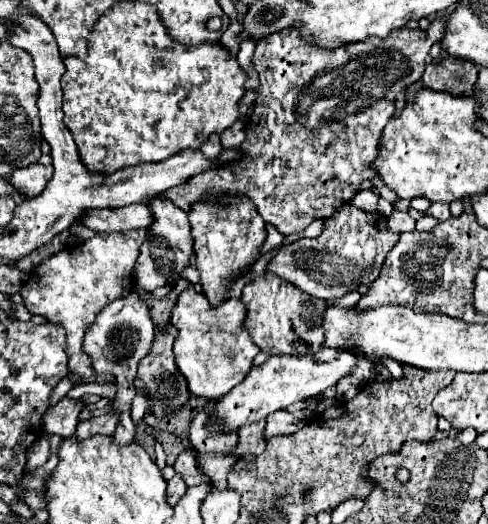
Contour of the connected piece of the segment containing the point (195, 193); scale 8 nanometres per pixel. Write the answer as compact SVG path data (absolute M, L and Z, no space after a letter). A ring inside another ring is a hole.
M436 18L428 30L398 28L386 40L374 36L362 44L346 44L334 50L320 50L306 44L296 30L282 30L258 40L254 68L260 76L260 88L256 90L258 98L246 126L246 142L240 146L240 160L212 166L208 172L186 180L186 184L162 192L162 196L184 212L190 212L192 204L200 200L210 200L216 206L212 198L246 196L256 204L264 222L274 224L282 234L298 234L314 220L330 218L336 208L352 200L360 182L376 174L372 162L378 156L382 128L394 116L396 96L422 78L426 56L432 44L442 40L444 26L446 20Z

